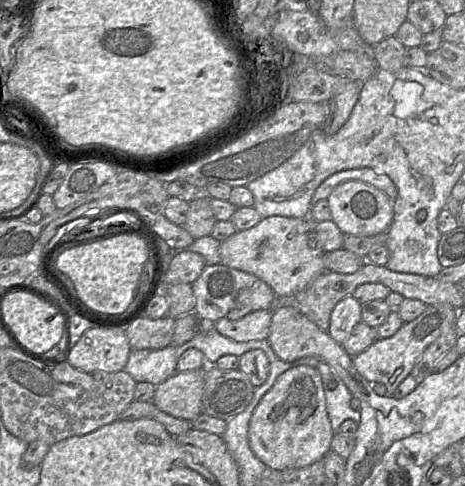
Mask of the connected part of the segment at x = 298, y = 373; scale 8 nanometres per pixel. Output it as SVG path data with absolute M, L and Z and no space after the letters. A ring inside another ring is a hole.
M301 365L282 373L255 408L249 423L249 445L255 456L274 470L298 469L320 461L331 450L335 433L326 408L320 372Z

